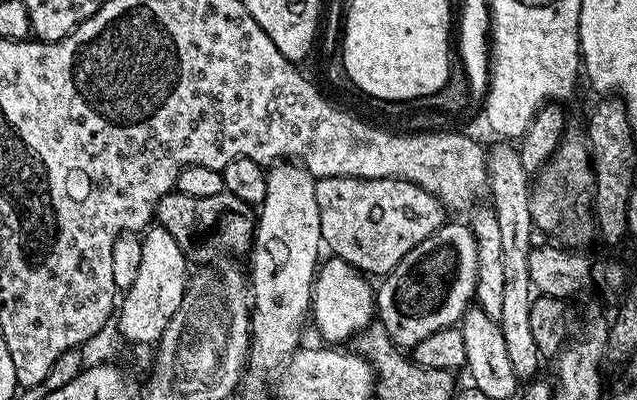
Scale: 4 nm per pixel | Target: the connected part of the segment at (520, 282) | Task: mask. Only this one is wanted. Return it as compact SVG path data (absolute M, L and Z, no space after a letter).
M497 144L489 146L489 189L488 197L499 222L500 246L503 252L504 269L504 303L499 325L503 332L503 340L507 343L507 357L511 360L511 368L515 368L515 376L519 380L532 380L538 377L537 370L543 365L539 348L535 346L535 336L531 330L531 308L535 299L533 281L529 275L529 251L534 249L533 234L535 227L531 216L531 175L524 170L518 147L513 144Z

